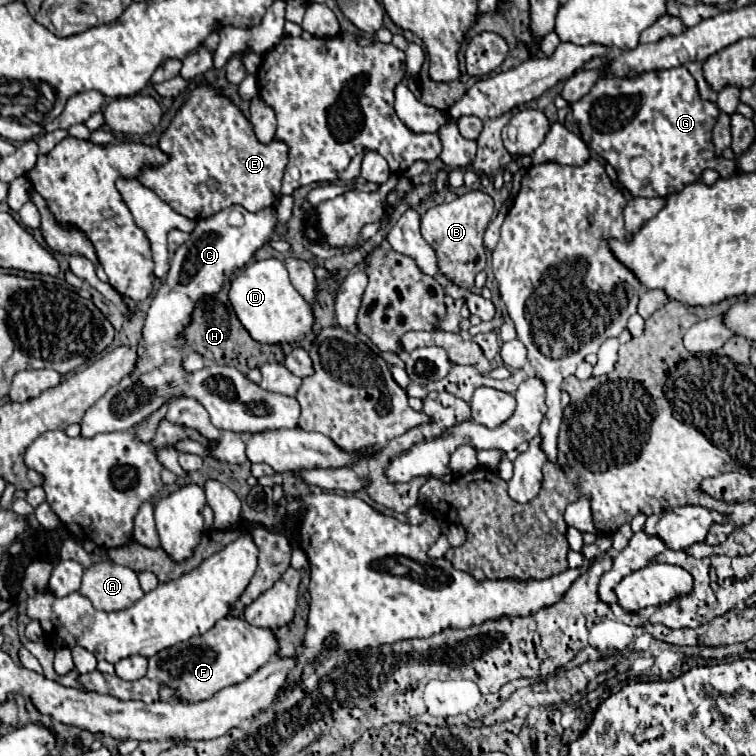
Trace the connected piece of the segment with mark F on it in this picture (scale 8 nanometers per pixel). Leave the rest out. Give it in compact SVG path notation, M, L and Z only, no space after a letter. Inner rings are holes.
M225 617L215 623L205 635L193 637L185 643L173 645L165 651L159 651L155 657L149 657L149 669L143 679L123 681L117 675L105 675L99 671L91 671L81 675L81 683L89 691L101 691L101 695L113 695L117 699L141 699L145 703L153 703L159 699L159 683L167 683L175 687L177 693L187 701L203 701L211 699L217 691L245 681L253 671L257 671L263 663L269 661L279 651L279 641L273 629L263 629L245 623L243 617Z

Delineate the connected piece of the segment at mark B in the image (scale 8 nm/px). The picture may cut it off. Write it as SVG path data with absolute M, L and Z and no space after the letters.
M481 191L465 193L451 203L433 205L421 217L421 235L437 253L437 267L457 287L473 289L473 279L485 269L483 233L493 217L493 199Z

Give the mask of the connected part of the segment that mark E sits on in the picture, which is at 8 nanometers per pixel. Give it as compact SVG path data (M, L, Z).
M207 81L191 89L187 101L159 137L157 147L171 155L169 163L159 167L143 165L137 179L153 189L173 211L193 221L207 219L231 205L243 205L247 211L273 205L289 163L289 147L279 139L267 145L261 143L241 109Z

